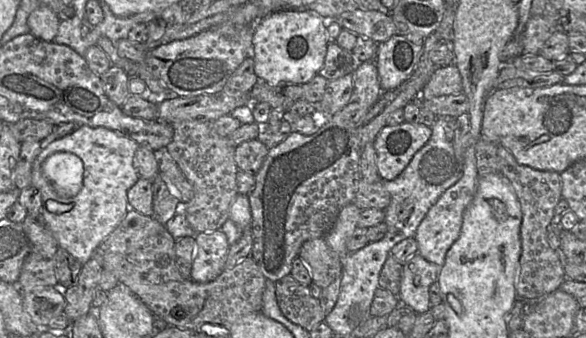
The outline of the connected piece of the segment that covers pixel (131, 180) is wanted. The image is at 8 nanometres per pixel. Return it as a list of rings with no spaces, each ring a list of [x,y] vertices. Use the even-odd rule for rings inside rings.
[[[82,125],[74,132],[45,144],[33,162],[31,186],[41,191],[41,213],[45,222],[59,247],[70,252],[82,265],[93,256],[129,210],[127,192],[140,178],[133,165],[138,147],[136,141],[117,131]],[[60,151],[77,155],[83,163],[81,189],[71,198],[59,196],[43,173],[45,159]]]

